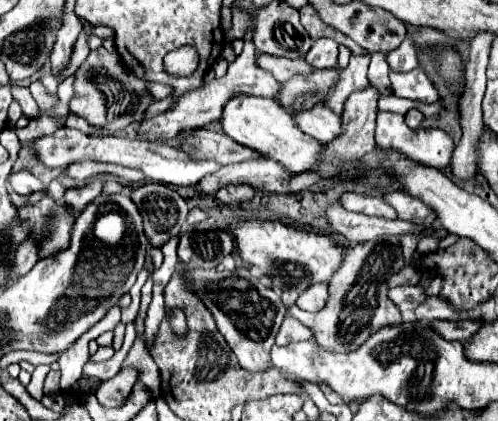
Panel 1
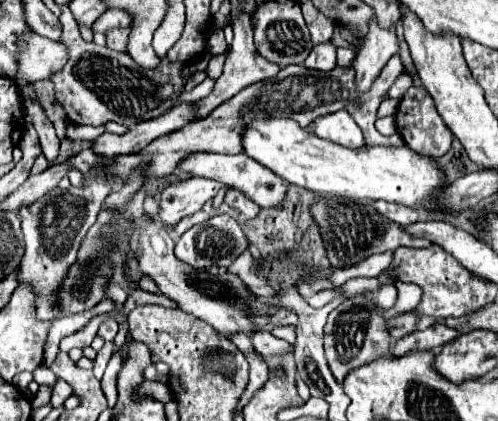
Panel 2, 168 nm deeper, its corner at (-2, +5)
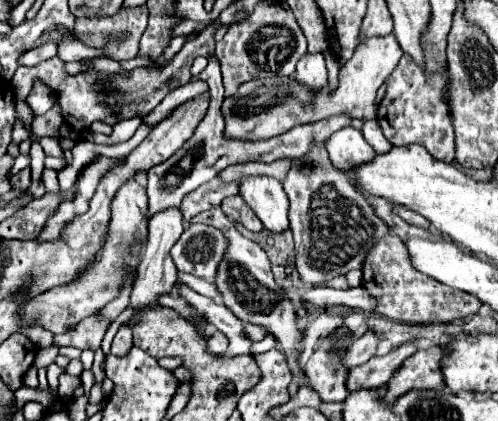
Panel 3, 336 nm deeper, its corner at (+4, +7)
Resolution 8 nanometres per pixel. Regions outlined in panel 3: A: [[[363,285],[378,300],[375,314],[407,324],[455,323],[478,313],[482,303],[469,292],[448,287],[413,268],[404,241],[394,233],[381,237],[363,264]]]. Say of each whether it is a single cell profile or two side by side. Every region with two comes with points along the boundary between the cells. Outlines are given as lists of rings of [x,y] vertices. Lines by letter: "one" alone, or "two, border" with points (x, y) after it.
A: one

